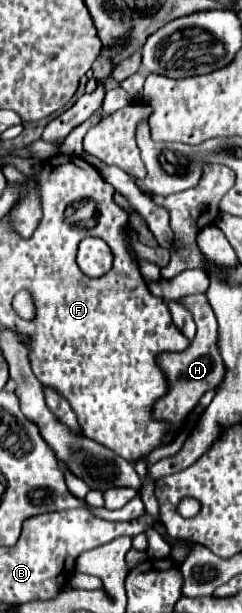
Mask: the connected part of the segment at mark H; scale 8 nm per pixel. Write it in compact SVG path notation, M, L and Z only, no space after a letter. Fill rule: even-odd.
M205 295L183 297L183 299L179 299L179 303L183 303L189 311L193 311L193 319L197 323L197 333L195 333L195 339L189 345L189 349L185 349L183 353L157 357L157 363L161 365L161 369L167 375L167 381L169 381L169 393L155 403L155 417L173 423L173 431L167 435L167 441L171 441L173 435L177 433L177 429L183 427L183 423L193 413L201 395L209 389L215 389L225 375L225 363L223 363L219 347L217 347L217 339L219 339L217 319L213 315L213 309L209 307L207 297Z

